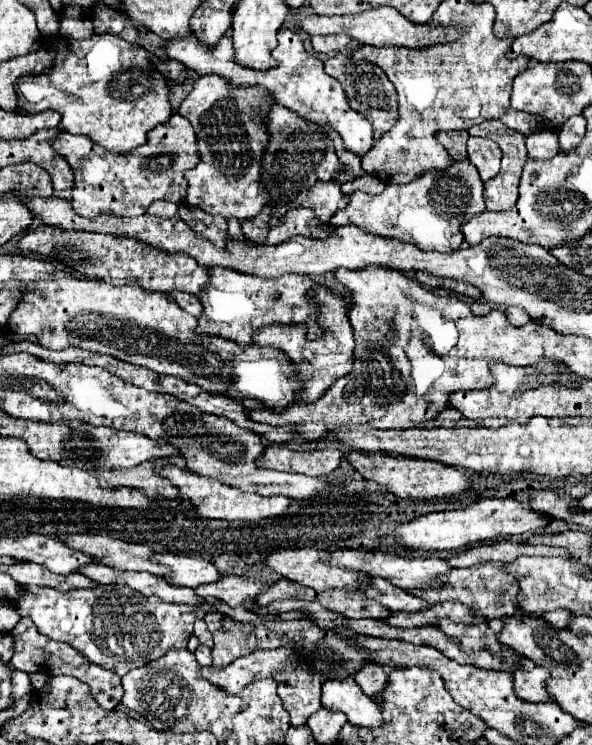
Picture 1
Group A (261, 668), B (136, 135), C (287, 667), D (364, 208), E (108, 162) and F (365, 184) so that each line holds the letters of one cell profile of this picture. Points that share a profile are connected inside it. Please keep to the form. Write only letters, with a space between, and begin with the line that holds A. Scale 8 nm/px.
A C
B
D
E
F

